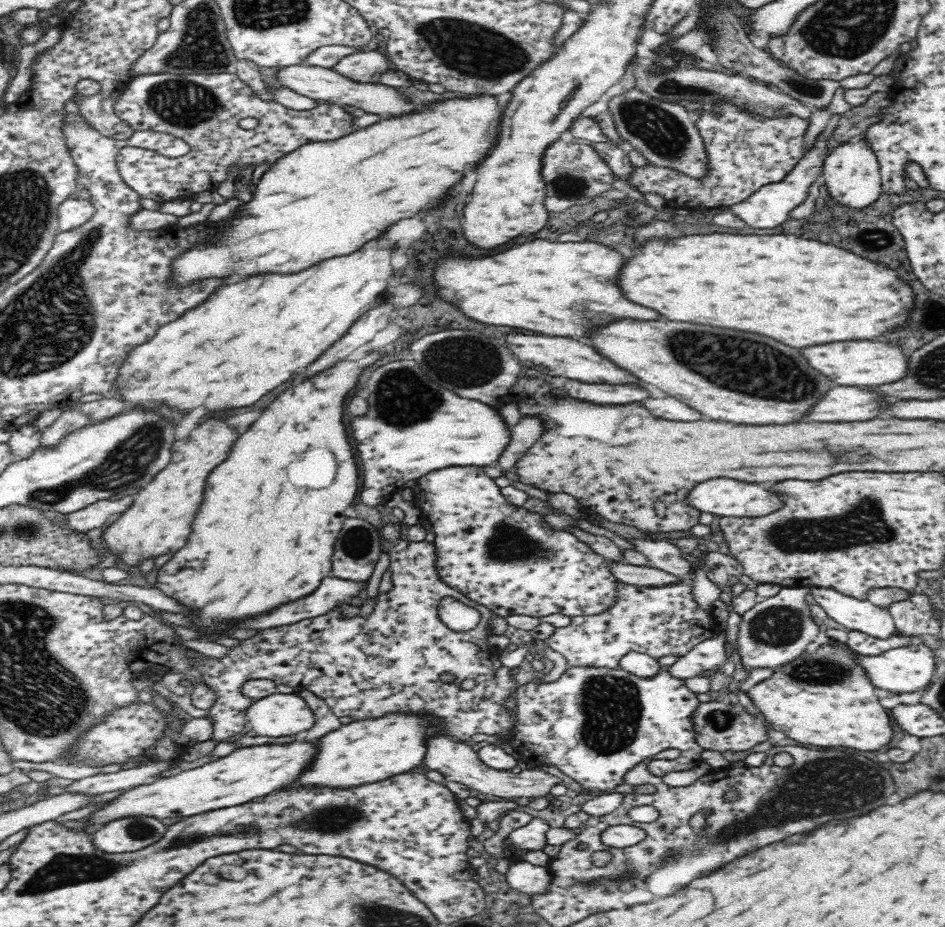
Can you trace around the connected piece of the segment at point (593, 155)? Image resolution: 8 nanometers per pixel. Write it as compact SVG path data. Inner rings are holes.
M566 137L552 142L544 151L541 173L546 183L546 197L569 200L595 200L603 192L613 188L616 177L593 145Z

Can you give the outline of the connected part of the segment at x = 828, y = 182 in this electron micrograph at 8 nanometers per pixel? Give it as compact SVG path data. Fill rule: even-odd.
M851 141L834 148L824 159L822 174L819 176L820 184L826 186L828 196L838 205L850 207L850 209L861 210L873 206L880 199L883 191L878 159L868 144L862 141L857 143Z

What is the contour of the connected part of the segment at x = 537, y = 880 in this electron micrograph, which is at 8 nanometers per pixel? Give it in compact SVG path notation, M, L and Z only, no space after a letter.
M527 861L512 863L505 874L508 884L530 896L549 893L552 875L549 867L537 866Z

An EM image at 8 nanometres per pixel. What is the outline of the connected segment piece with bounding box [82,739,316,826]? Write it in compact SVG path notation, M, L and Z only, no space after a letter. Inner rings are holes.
M298 739L295 742L278 745L264 744L241 747L225 757L179 772L169 777L156 778L154 782L136 786L119 794L82 819L82 825L108 824L122 818L156 818L162 821L175 816L194 816L250 802L252 798L266 796L294 782L304 768L310 766L316 756L316 743Z

